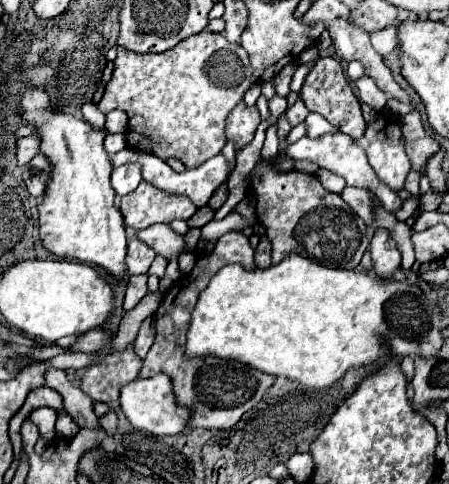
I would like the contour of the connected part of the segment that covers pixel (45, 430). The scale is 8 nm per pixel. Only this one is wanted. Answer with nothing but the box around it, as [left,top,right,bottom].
[29,408,57,440]

